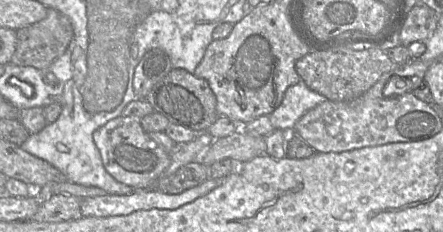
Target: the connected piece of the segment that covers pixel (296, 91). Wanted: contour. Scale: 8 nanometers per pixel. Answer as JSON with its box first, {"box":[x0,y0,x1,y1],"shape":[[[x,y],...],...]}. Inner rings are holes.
{"box":[269,80,328,132],"shape":[[[302,80],[285,91],[281,104],[269,115],[274,129],[292,132],[296,122],[309,110],[328,100],[325,96],[311,90]]]}

